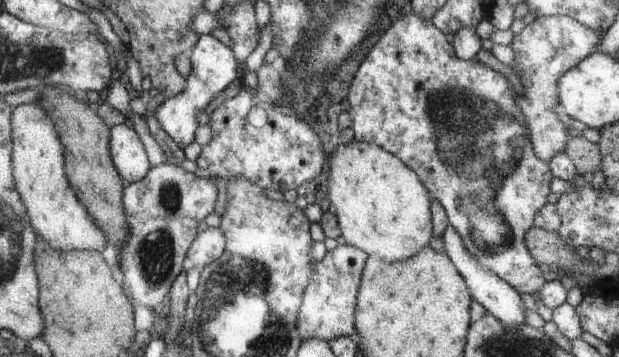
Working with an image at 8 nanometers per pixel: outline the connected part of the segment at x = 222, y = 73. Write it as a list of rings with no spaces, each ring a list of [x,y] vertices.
[[[211,34],[199,36],[196,46],[188,54],[191,61],[191,73],[189,73],[189,77],[186,77],[188,85],[185,86],[185,91],[166,99],[154,111],[155,118],[162,129],[183,150],[194,141],[195,131],[199,127],[197,115],[200,115],[201,111],[205,111],[209,101],[215,100],[215,97],[218,97],[217,93],[222,93],[223,89],[227,89],[233,83],[233,79],[237,79],[237,75],[239,75],[236,53],[233,53],[221,41],[217,41],[217,38]]]

